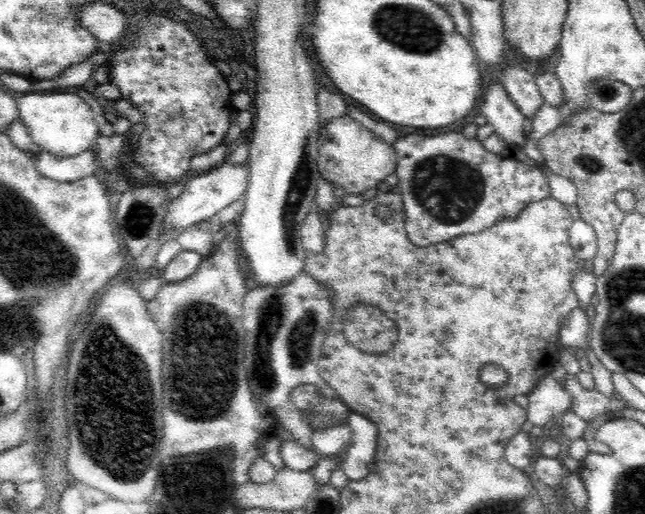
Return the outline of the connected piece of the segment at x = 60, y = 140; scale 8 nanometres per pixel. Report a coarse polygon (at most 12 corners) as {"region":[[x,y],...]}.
{"region":[[22,94],[19,121],[61,157],[95,149],[92,108],[74,94]]}

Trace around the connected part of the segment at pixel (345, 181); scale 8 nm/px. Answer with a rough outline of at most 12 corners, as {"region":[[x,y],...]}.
{"region":[[351,116],[320,133],[318,169],[348,195],[396,171],[395,147]]}

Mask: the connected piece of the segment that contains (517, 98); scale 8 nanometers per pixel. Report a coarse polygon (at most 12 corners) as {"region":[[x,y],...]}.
{"region":[[522,64],[501,71],[503,86],[525,118],[543,102],[535,77]]}

